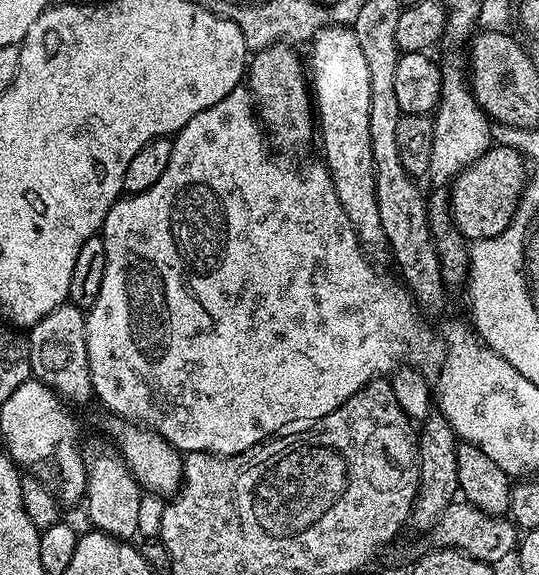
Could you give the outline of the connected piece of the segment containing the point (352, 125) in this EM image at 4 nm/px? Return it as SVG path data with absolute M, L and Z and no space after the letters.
M332 24L314 34L311 90L315 95L315 118L325 151L323 163L331 174L335 194L351 218L351 226L366 249L385 244L379 202L375 198L375 158L371 158L371 74L367 57L352 27Z

